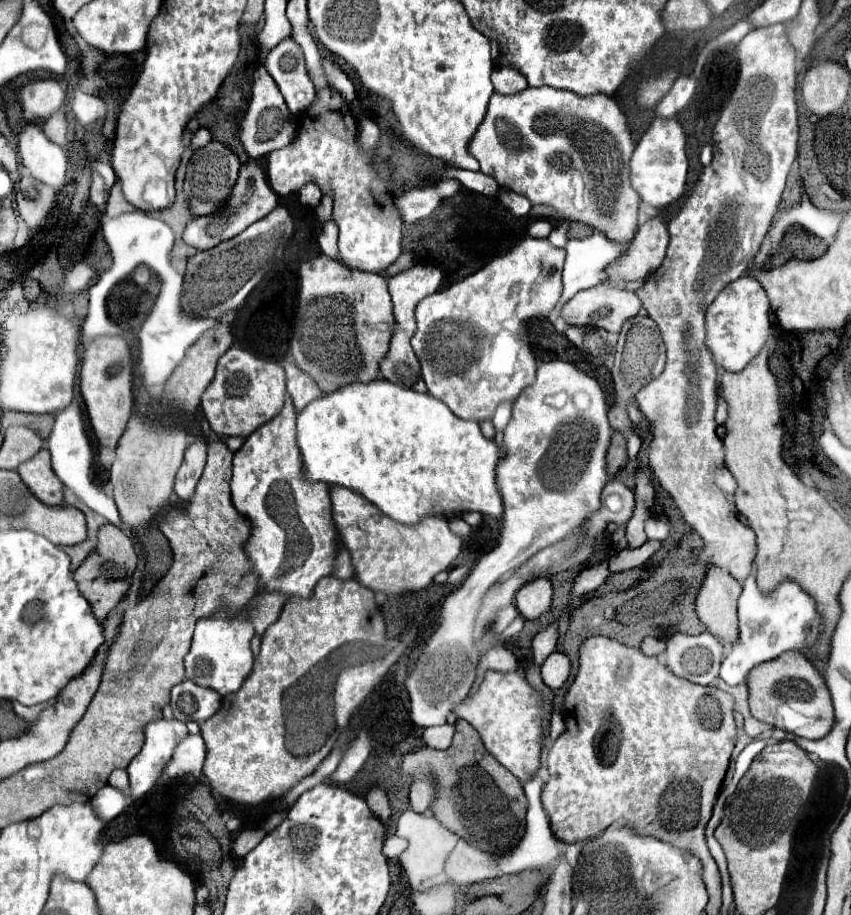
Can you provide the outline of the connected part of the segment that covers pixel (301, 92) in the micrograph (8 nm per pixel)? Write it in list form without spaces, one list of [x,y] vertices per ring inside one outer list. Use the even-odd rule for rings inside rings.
[[[280,42],[280,46],[272,48],[264,66],[278,84],[292,114],[300,114],[310,108],[316,90],[308,76],[304,54],[296,42]]]

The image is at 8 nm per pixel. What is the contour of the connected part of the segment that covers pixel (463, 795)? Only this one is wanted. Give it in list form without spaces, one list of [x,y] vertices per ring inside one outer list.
[[[456,720],[456,734],[452,740],[452,746],[448,750],[434,750],[434,748],[420,748],[418,752],[410,752],[404,758],[404,772],[406,774],[436,774],[438,776],[438,794],[432,804],[432,812],[436,820],[464,838],[468,844],[474,844],[482,852],[490,854],[504,854],[504,848],[514,848],[518,840],[524,836],[526,830],[526,806],[528,800],[524,796],[524,790],[520,786],[518,794],[518,778],[510,774],[490,752],[486,752],[478,732],[466,722],[466,720]]]

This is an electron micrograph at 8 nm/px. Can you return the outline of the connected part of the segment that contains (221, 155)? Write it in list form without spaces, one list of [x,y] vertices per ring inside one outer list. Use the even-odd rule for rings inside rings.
[[[212,140],[210,144],[206,144],[204,148],[198,148],[192,156],[192,160],[188,162],[188,176],[196,178],[192,182],[184,182],[184,190],[190,198],[192,204],[192,212],[196,216],[206,216],[206,214],[214,214],[216,210],[220,210],[220,206],[224,206],[222,202],[226,202],[230,198],[232,186],[238,178],[238,170],[240,170],[240,158],[222,142]]]

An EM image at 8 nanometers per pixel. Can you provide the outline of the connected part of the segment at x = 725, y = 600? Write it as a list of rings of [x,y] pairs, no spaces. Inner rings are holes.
[[[708,566],[706,580],[696,598],[696,614],[700,622],[722,644],[730,646],[738,640],[738,596],[742,584],[718,566]]]

